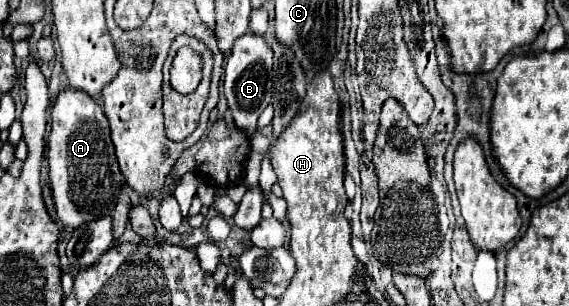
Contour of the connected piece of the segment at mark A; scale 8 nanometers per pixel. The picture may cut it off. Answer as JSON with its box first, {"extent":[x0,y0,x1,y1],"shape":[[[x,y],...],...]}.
{"extent":[47,90,121,228],"shape":[[[63,90],[51,108],[51,136],[47,164],[57,216],[63,224],[77,228],[87,220],[111,214],[121,192],[121,170],[109,134],[109,122],[99,102],[79,90]]]}

